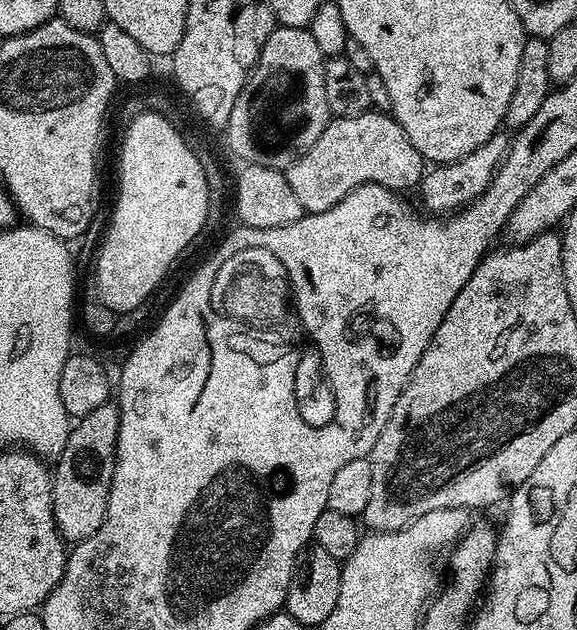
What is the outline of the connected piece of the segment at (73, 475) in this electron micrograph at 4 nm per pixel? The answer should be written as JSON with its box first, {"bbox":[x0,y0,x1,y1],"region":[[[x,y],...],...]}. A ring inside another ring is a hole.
{"bbox":[53,400,119,544],"region":[[[108,400],[101,408],[93,408],[89,416],[78,419],[71,427],[71,435],[67,437],[65,448],[57,456],[59,462],[53,466],[53,508],[55,523],[59,525],[59,533],[68,543],[78,544],[84,538],[93,536],[107,515],[107,501],[111,491],[111,481],[115,471],[115,449],[119,435],[119,407],[114,401]]]}

